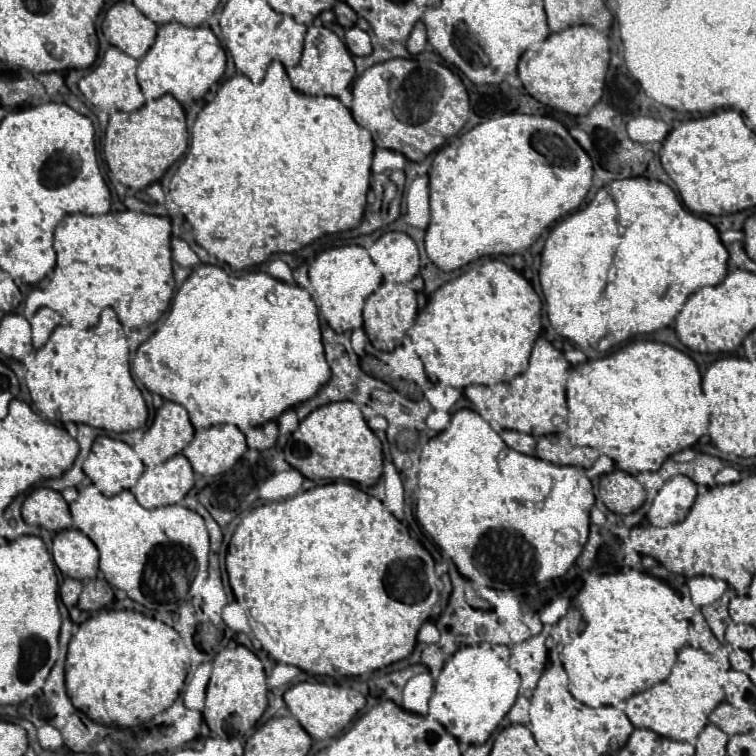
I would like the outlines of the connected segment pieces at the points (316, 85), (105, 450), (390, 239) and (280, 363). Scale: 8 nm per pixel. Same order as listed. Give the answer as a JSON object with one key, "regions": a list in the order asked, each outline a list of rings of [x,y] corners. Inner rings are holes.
{"regions":[[[[311,24],[307,30],[307,38],[305,38],[305,50],[301,56],[301,62],[293,68],[287,70],[293,88],[297,88],[303,94],[311,94],[311,96],[334,96],[343,102],[345,97],[348,101],[353,101],[353,94],[350,89],[355,79],[355,64],[353,56],[349,54],[347,46],[341,42],[341,38],[331,32],[325,26],[315,26]]],[[[97,436],[83,462],[83,470],[105,496],[113,496],[125,488],[133,488],[145,466],[135,450],[123,440]]],[[[385,232],[369,248],[369,256],[387,282],[405,284],[419,274],[419,250],[405,232]]],[[[199,264],[187,276],[187,280],[181,284],[181,288],[177,290],[177,294],[173,298],[173,306],[171,306],[169,314],[165,316],[165,320],[161,322],[161,326],[157,328],[157,332],[139,346],[139,350],[133,358],[133,374],[151,392],[157,392],[165,400],[171,400],[171,402],[177,402],[177,404],[185,406],[185,410],[189,412],[189,418],[191,418],[195,428],[213,426],[213,424],[235,424],[239,430],[247,432],[251,426],[261,426],[269,420],[275,420],[283,410],[287,410],[291,406],[297,406],[303,400],[309,400],[311,396],[315,396],[315,392],[319,392],[319,388],[331,378],[331,368],[329,368],[329,364],[325,360],[325,352],[323,352],[323,340],[321,340],[321,328],[319,328],[319,314],[317,314],[315,296],[311,296],[303,286],[299,286],[295,282],[289,284],[289,282],[277,280],[277,278],[273,278],[267,272],[261,272],[261,270],[229,272],[221,266]]]]}

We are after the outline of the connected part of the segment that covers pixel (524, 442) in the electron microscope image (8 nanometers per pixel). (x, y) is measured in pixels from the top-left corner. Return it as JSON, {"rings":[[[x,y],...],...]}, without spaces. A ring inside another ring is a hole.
{"rings":[[[503,430],[501,432],[503,442],[523,454],[533,454],[535,452],[535,444],[537,444],[537,436],[531,434],[523,434],[523,432],[515,432],[515,430]]]}

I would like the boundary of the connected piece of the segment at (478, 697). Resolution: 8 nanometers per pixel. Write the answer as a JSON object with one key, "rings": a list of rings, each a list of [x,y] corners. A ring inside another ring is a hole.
{"rings":[[[461,646],[445,660],[435,680],[429,716],[439,720],[459,742],[483,744],[515,704],[517,692],[519,674],[487,646]]]}

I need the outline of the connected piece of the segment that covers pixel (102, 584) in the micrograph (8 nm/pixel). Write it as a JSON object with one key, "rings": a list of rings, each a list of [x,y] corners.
{"rings":[[[91,578],[85,582],[81,598],[79,598],[79,606],[83,610],[99,610],[101,606],[111,604],[115,598],[111,584],[107,584],[107,580],[103,578]]]}

